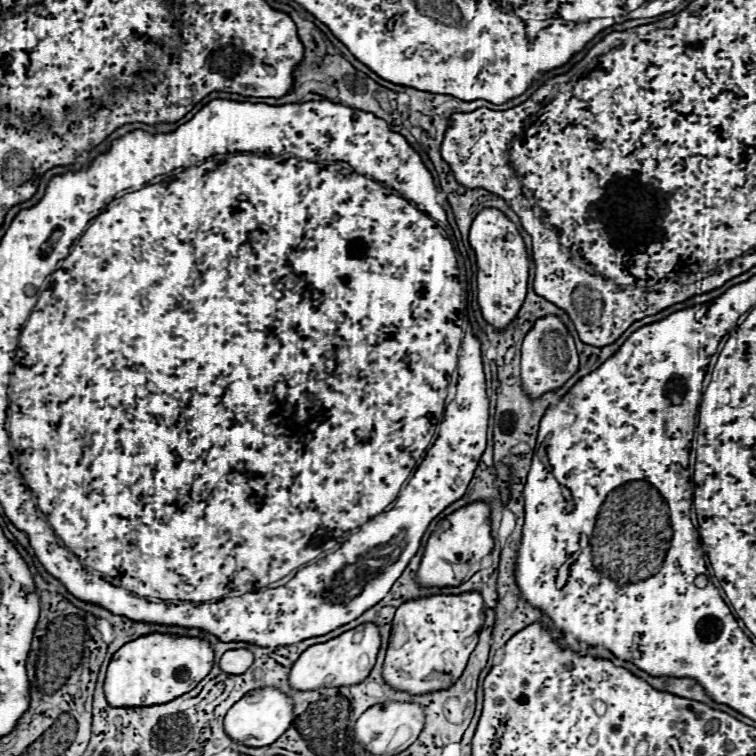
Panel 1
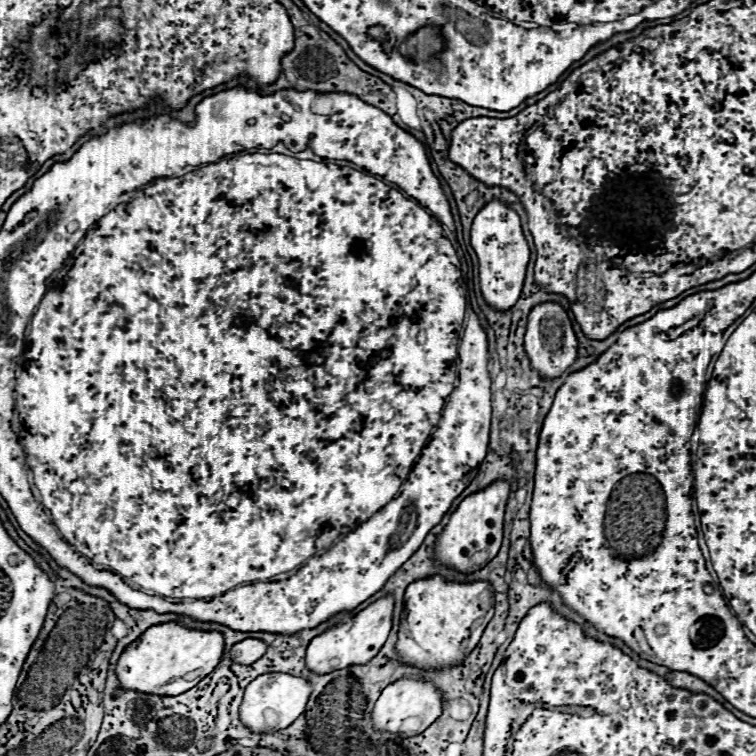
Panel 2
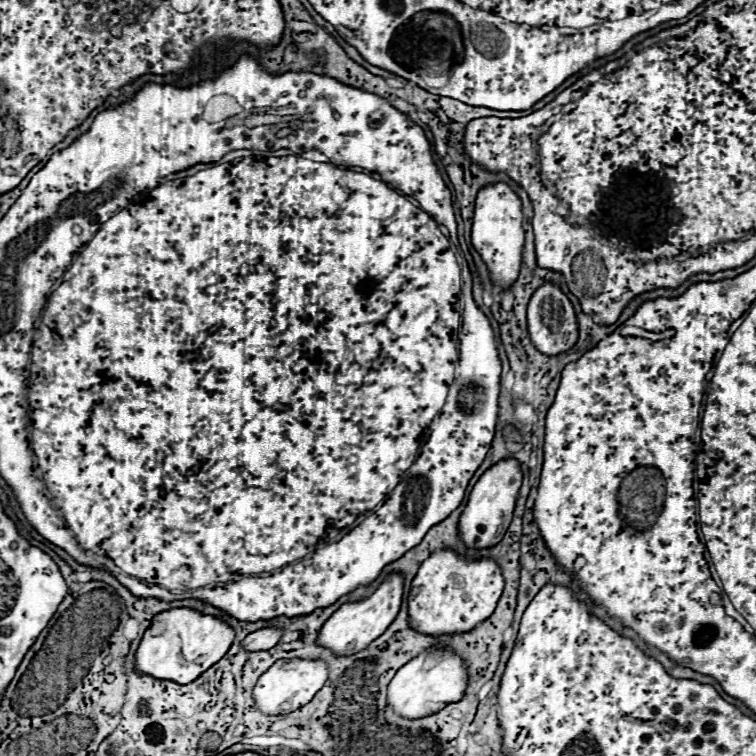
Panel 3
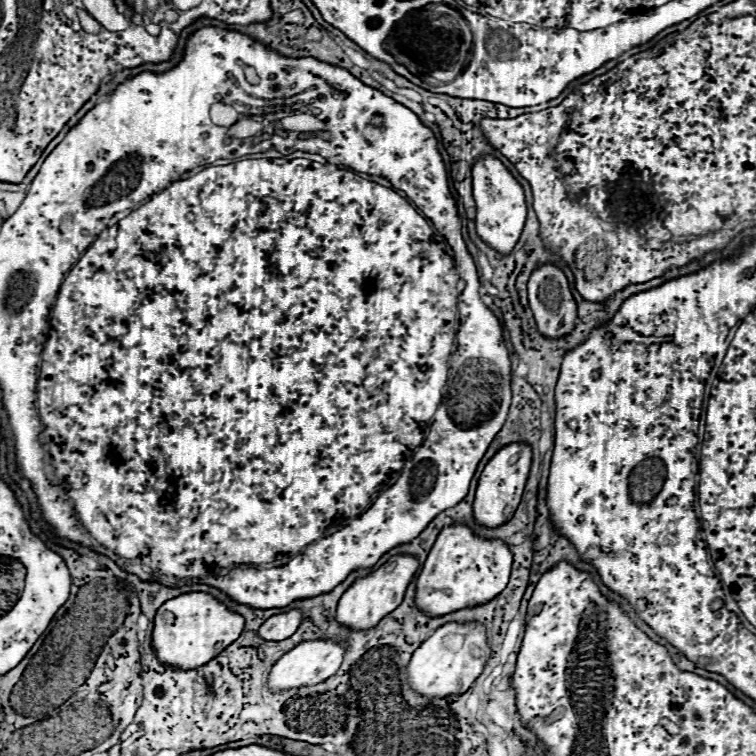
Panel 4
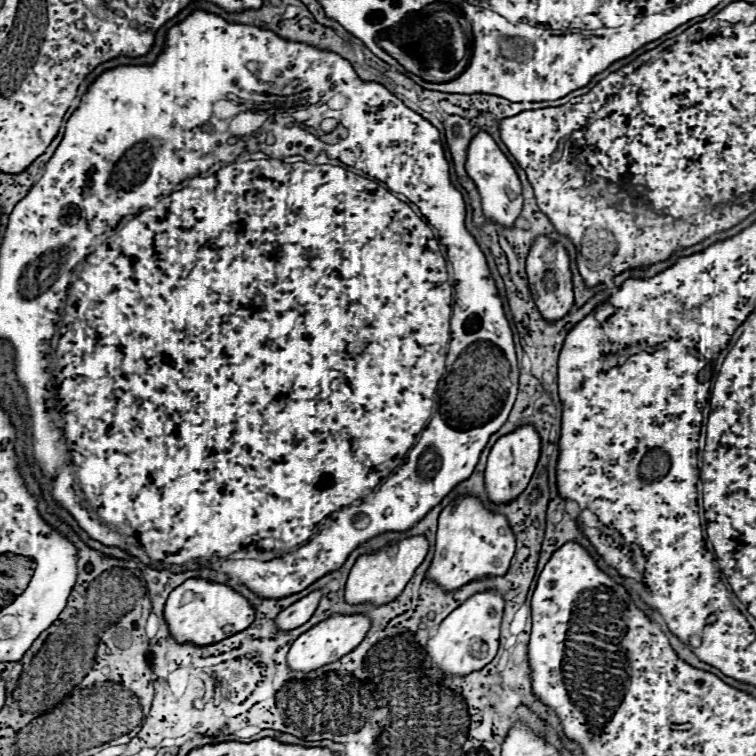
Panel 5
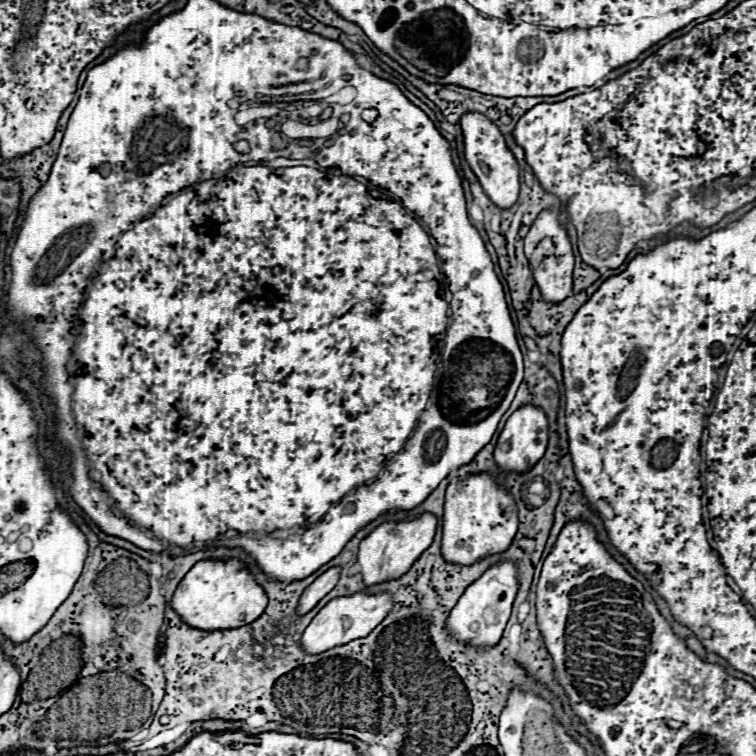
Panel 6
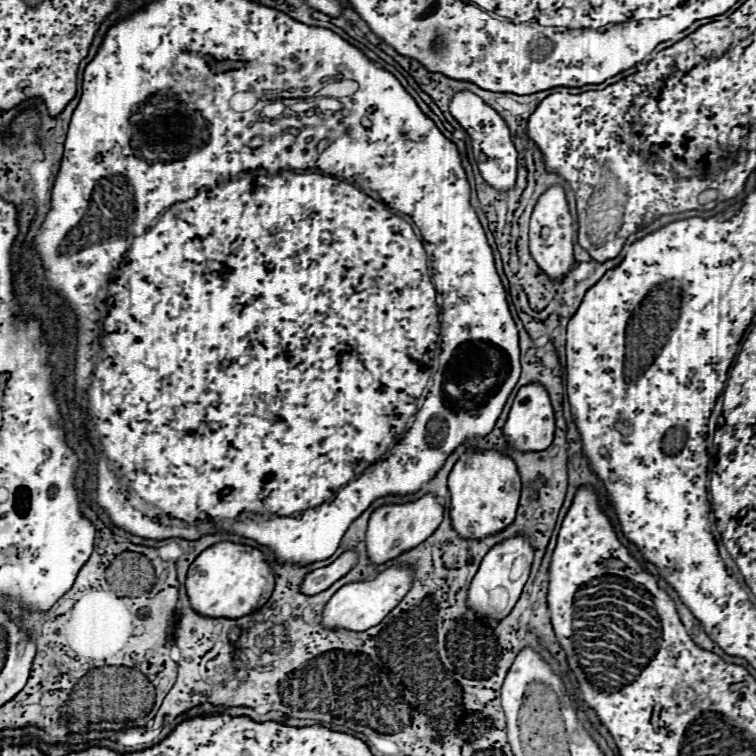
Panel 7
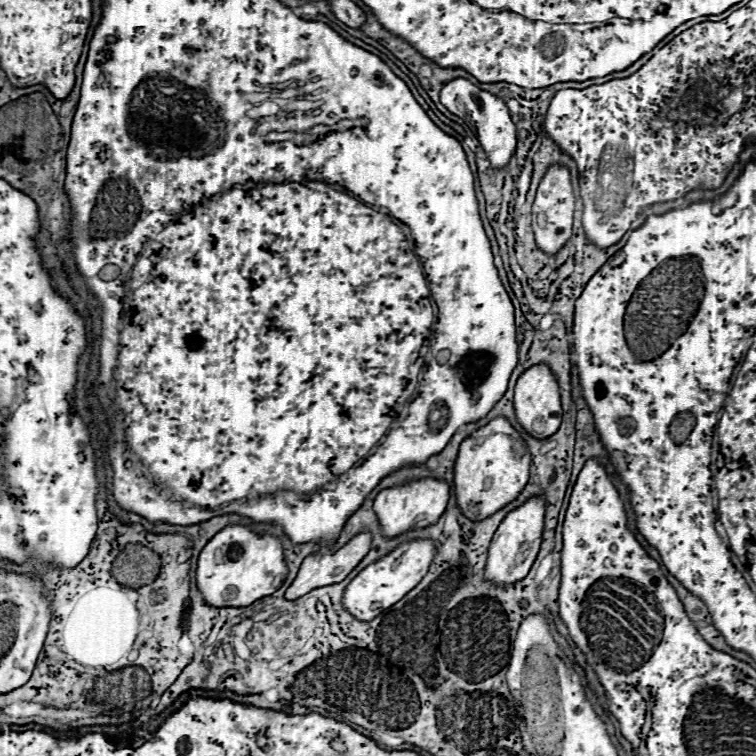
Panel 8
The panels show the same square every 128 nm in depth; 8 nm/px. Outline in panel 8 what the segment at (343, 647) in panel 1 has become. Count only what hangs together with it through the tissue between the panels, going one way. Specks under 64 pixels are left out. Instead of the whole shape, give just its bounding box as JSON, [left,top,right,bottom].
[374,478,450,538]

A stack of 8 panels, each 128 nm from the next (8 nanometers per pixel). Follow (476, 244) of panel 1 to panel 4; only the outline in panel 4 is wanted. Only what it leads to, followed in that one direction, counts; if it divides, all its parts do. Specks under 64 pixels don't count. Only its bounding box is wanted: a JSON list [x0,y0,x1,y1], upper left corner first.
[472,154,526,254]

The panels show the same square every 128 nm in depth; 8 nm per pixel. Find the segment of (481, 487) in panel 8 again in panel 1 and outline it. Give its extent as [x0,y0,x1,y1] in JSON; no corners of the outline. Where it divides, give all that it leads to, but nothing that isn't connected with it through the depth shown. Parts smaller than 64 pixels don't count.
[384,590,484,694]

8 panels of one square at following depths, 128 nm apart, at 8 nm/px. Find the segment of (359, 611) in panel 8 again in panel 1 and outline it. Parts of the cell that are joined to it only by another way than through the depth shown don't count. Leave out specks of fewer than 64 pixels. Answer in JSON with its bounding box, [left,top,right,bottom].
[224,688,294,746]

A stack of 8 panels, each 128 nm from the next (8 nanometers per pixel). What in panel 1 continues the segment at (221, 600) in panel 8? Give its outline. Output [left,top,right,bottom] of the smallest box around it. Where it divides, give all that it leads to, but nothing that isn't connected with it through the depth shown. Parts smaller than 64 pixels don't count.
[104,634,214,706]

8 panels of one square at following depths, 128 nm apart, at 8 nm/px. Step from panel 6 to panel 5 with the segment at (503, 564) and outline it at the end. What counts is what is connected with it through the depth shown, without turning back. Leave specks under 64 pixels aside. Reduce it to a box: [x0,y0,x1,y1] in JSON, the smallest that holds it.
[428,590,504,674]

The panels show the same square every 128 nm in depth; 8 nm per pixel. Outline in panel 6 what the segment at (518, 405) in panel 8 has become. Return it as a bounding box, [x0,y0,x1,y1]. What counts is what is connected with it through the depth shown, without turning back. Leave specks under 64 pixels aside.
[494,404,548,472]

